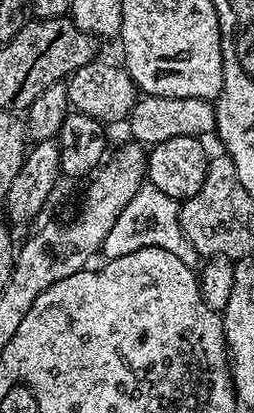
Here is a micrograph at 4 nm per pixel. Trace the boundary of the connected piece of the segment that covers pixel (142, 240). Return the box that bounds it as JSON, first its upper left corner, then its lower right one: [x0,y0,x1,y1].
[101,182,199,267]

